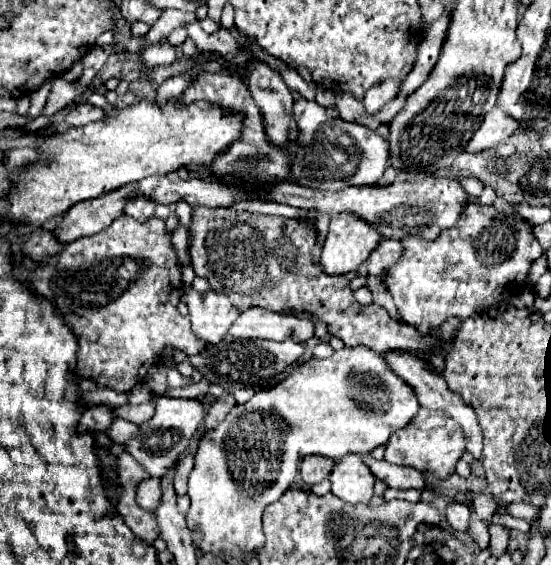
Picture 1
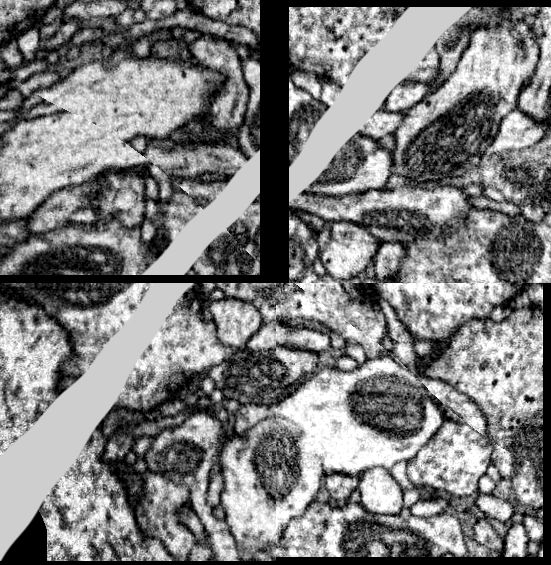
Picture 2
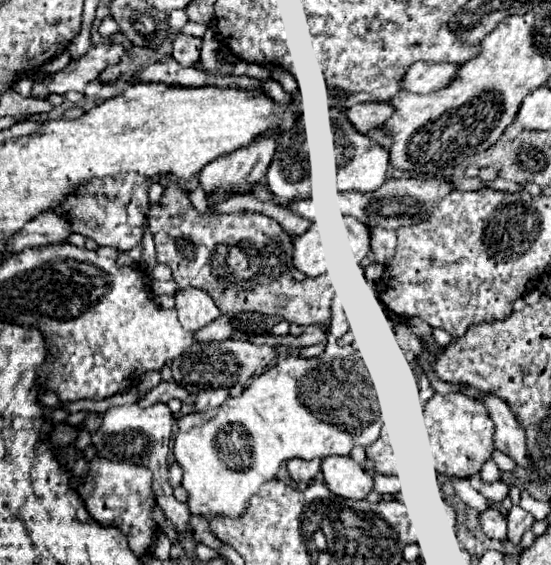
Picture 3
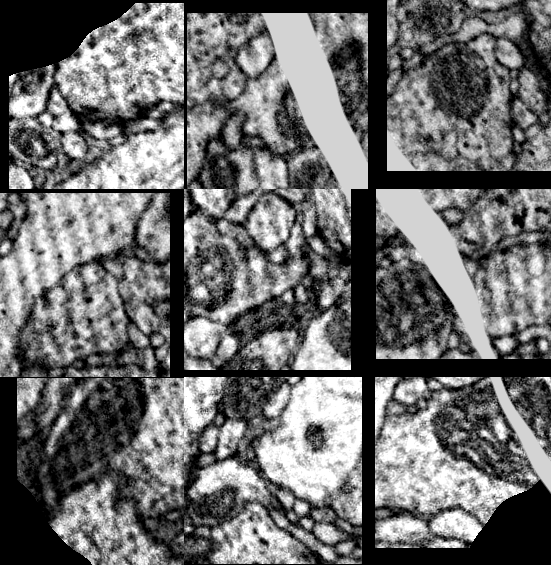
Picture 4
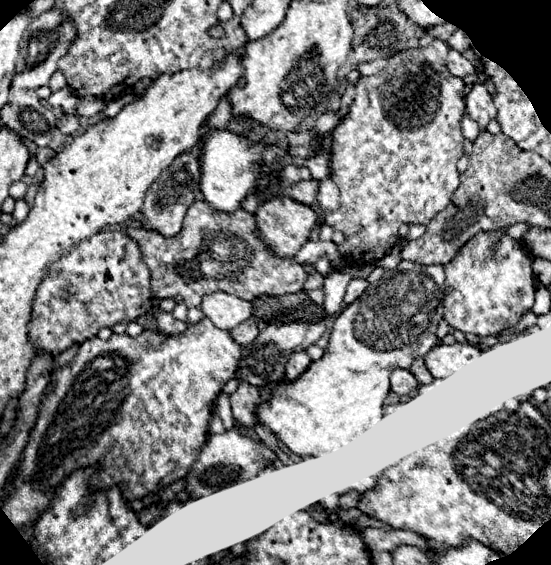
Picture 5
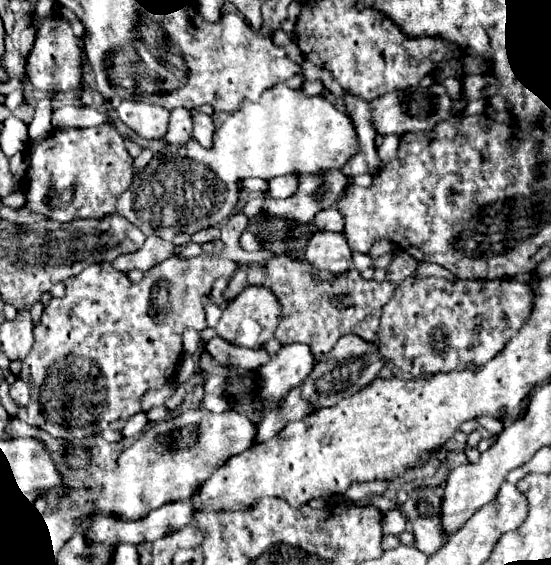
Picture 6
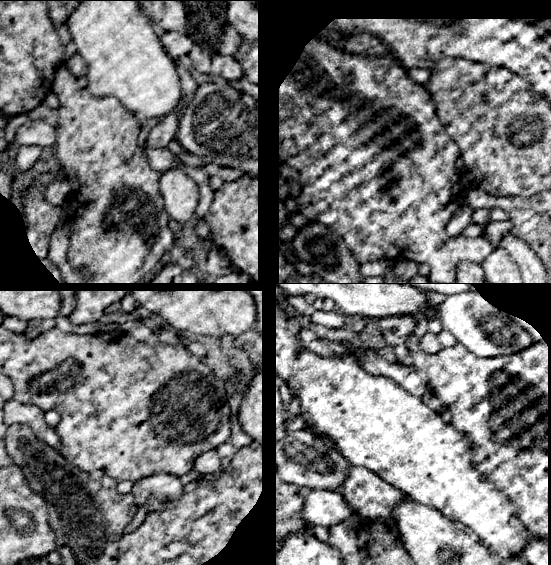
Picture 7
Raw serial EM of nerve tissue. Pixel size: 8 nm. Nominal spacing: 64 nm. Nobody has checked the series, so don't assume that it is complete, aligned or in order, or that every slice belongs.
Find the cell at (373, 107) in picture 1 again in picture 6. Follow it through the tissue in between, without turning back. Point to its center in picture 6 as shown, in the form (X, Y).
(98, 528)

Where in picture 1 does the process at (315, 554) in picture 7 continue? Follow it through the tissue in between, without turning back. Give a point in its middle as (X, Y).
(350, 241)

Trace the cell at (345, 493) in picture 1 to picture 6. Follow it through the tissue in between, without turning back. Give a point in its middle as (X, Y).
(149, 121)

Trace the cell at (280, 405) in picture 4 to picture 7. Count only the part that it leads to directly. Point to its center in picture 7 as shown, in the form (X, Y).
(173, 43)

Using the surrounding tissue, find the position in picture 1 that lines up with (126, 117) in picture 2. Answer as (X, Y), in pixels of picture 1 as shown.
(173, 149)

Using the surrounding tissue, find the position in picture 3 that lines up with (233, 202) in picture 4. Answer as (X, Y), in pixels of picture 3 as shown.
(293, 212)

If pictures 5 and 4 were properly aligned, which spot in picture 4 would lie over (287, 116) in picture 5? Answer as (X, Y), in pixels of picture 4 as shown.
(284, 143)

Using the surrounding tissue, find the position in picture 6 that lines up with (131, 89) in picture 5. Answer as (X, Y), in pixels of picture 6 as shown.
(326, 499)

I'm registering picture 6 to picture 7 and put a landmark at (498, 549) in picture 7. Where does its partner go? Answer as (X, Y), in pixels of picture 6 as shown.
(179, 488)

